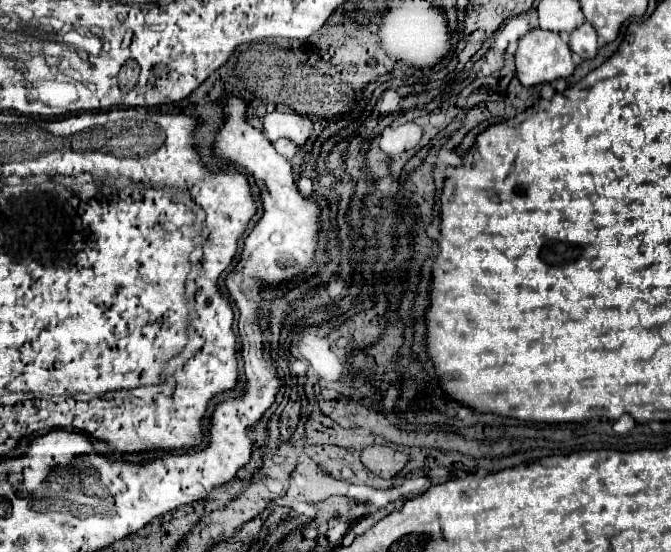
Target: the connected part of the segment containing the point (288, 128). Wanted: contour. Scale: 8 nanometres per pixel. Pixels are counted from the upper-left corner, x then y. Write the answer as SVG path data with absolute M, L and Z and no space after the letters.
M273 111L263 117L263 131L269 141L289 139L297 147L303 147L313 133L313 123L309 117L289 113L289 111Z

